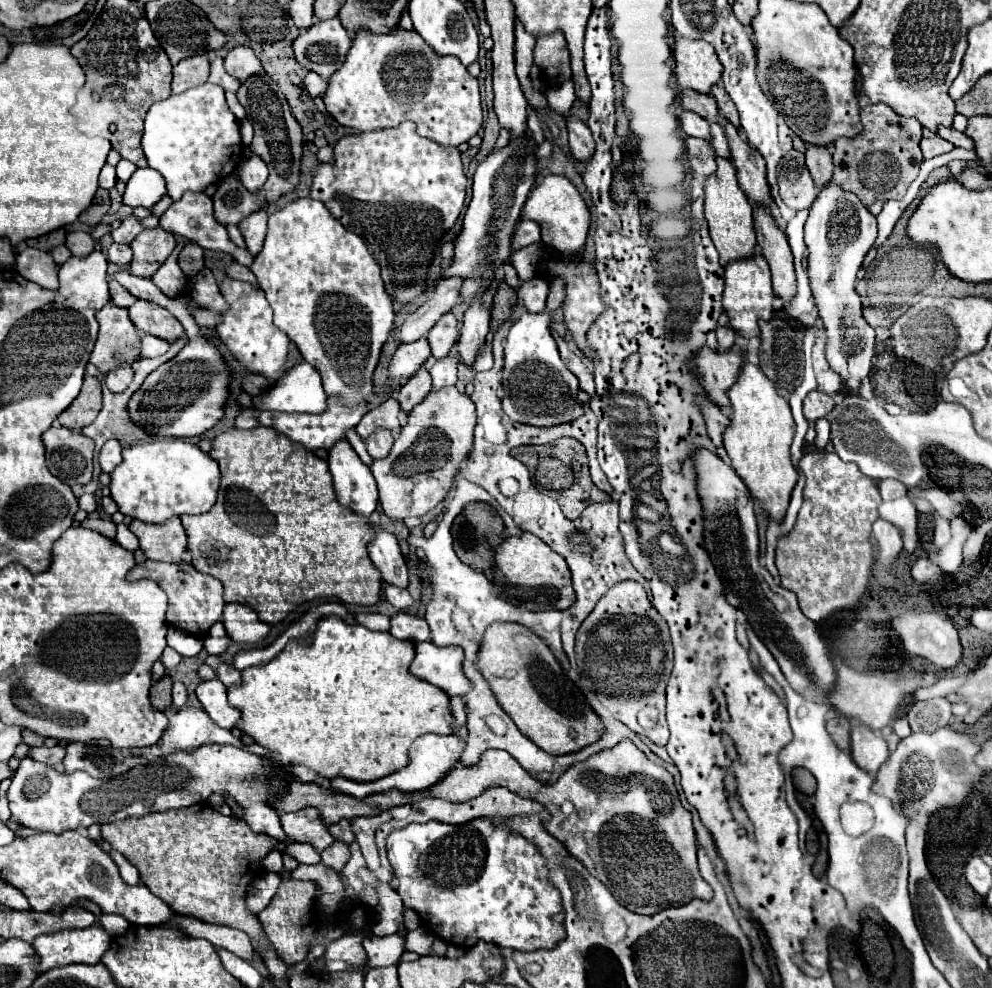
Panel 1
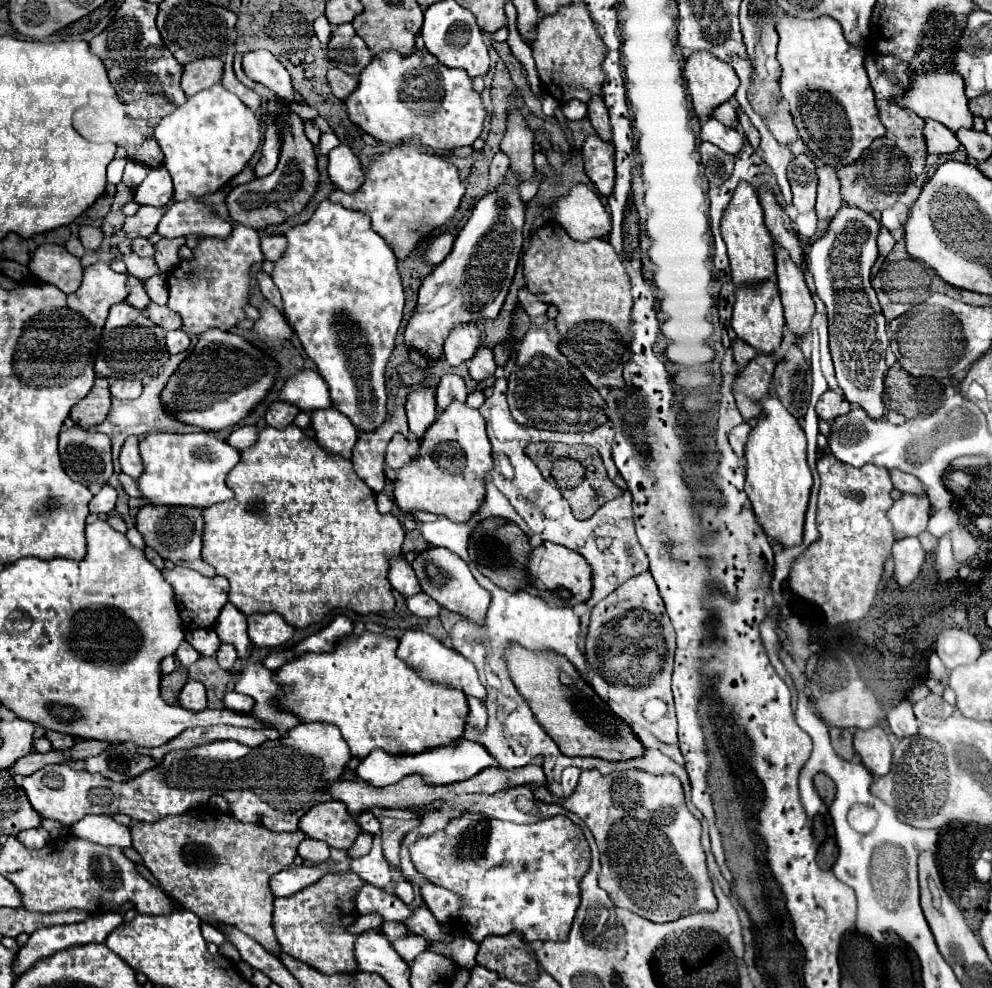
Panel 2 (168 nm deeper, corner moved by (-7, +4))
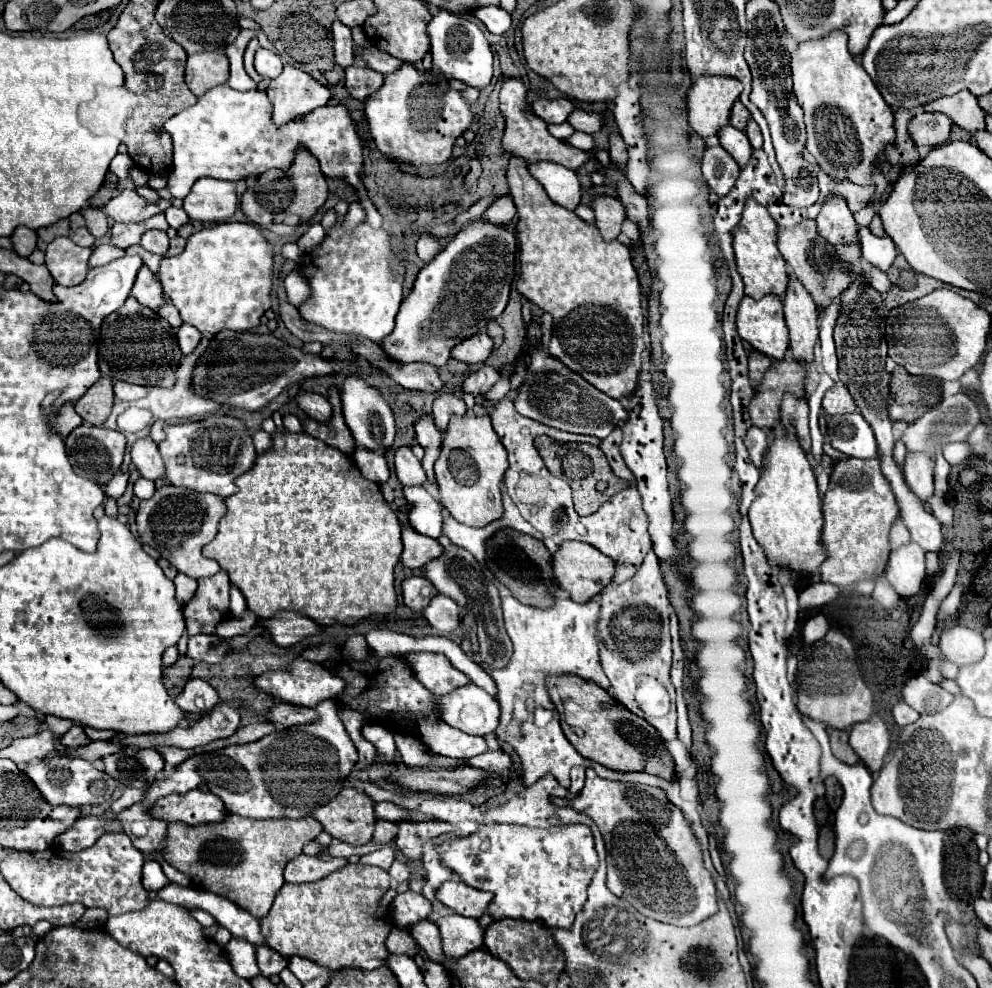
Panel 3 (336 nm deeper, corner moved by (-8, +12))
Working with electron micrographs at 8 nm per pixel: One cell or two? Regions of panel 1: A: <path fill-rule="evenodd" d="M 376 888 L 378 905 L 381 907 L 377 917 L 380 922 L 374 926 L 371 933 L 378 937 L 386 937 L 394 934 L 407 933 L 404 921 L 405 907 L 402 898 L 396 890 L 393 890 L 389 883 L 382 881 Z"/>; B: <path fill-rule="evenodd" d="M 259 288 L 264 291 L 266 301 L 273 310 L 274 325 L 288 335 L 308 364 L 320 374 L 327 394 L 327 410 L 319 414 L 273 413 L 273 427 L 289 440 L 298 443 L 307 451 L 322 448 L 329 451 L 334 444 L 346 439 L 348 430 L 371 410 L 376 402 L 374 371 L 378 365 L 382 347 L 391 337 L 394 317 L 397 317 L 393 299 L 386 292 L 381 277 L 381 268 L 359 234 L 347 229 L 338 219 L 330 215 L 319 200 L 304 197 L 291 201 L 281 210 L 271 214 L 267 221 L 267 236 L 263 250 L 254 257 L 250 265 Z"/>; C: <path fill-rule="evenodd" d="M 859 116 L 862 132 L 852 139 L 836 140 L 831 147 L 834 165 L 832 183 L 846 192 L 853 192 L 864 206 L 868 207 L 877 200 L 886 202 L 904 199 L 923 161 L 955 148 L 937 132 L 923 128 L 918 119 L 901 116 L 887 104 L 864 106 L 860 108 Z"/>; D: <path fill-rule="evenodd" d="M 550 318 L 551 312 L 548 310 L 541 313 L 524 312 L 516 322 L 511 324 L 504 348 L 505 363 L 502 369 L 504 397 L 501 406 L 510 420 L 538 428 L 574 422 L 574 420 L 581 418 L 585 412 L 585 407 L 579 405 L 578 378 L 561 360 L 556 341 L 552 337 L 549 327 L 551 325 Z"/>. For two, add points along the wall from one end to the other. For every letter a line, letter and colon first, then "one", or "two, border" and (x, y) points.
A: one
B: two, border (328, 398), (333, 396), (347, 405), (356, 405), (367, 401), (372, 402)
C: two, border (923, 128), (919, 147), (924, 159)
D: one

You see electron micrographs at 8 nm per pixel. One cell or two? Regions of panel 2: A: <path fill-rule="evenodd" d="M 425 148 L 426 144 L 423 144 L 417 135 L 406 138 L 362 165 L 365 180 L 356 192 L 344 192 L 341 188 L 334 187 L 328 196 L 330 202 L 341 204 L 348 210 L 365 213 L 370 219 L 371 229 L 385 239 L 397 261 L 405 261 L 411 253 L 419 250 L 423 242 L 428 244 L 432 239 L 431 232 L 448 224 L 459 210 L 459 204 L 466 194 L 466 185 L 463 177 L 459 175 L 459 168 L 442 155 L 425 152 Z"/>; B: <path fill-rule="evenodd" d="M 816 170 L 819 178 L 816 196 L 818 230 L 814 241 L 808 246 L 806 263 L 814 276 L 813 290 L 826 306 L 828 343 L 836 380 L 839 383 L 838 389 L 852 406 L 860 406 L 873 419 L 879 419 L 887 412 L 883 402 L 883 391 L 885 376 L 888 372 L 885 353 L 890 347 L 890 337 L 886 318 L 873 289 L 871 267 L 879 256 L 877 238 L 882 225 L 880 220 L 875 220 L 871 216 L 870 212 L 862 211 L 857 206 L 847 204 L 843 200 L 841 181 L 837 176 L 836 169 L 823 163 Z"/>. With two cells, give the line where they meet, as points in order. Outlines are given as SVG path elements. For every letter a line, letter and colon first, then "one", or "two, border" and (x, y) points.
A: one
B: two, border (844, 201), (828, 221), (814, 240)

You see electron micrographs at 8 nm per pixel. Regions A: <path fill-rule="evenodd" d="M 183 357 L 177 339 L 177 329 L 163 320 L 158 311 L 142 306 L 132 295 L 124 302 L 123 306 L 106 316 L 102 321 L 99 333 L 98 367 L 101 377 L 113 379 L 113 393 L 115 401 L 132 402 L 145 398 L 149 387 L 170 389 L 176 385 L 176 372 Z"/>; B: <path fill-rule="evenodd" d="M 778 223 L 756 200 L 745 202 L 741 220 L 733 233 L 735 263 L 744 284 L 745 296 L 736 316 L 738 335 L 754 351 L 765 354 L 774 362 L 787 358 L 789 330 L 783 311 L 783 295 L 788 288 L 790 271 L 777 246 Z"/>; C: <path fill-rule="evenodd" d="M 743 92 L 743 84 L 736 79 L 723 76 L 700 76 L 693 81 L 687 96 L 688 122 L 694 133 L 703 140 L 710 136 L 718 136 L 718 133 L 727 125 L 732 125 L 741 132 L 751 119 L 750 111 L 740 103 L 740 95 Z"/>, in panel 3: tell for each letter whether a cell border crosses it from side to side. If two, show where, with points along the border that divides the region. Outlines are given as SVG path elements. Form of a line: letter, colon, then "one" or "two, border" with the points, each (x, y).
A: two, border (114, 382), (120, 380), (148, 387)
B: two, border (745, 296), (761, 298), (764, 295), (772, 294), (781, 298)
C: two, border (739, 99), (731, 108), (729, 115), (730, 124)

